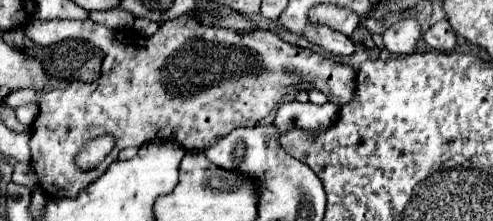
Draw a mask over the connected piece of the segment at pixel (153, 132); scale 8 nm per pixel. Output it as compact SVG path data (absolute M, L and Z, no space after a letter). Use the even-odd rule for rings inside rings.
M180 16L176 20L168 20L160 26L160 30L154 36L142 36L136 30L124 30L124 32L112 32L110 28L96 24L94 20L28 20L24 26L24 36L28 36L38 46L50 46L58 40L66 38L82 38L92 42L104 52L104 64L102 64L102 76L92 82L72 82L64 90L52 90L44 92L38 100L40 114L32 126L32 168L40 180L42 190L52 196L76 196L80 190L84 190L90 182L100 178L108 166L118 158L118 152L136 146L140 148L148 140L162 138L162 140L176 140L184 144L188 150L206 150L210 148L218 138L230 134L234 128L240 126L256 126L262 118L266 118L288 94L294 94L294 90L306 90L312 88L322 90L330 102L342 106L348 100L352 100L356 92L356 70L338 64L330 58L324 58L308 48L298 48L294 44L284 42L278 34L270 30L252 32L252 36L240 36L238 32L228 32L226 28L204 28L202 24L196 24L192 16ZM100 134L114 134L116 146L106 156L106 160L90 170L80 172L74 166L74 156L78 150L92 138Z

